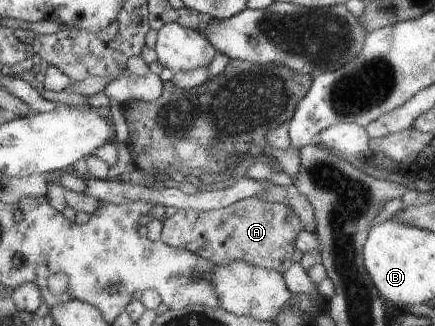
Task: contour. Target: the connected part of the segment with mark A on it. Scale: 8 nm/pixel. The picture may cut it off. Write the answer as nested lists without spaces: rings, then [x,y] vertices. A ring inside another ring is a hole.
[[[257,197],[243,198],[216,210],[177,209],[161,225],[159,240],[163,245],[190,251],[213,265],[244,261],[277,273],[287,271],[292,264],[295,235],[303,230],[303,223],[291,207]]]

